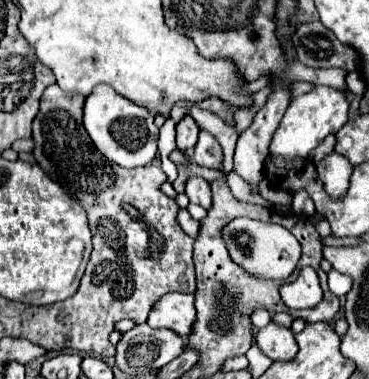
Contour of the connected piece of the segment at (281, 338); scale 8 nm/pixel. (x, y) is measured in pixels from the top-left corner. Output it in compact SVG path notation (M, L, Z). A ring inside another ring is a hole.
M274 322L256 332L256 344L274 362L290 362L298 354L294 334Z

